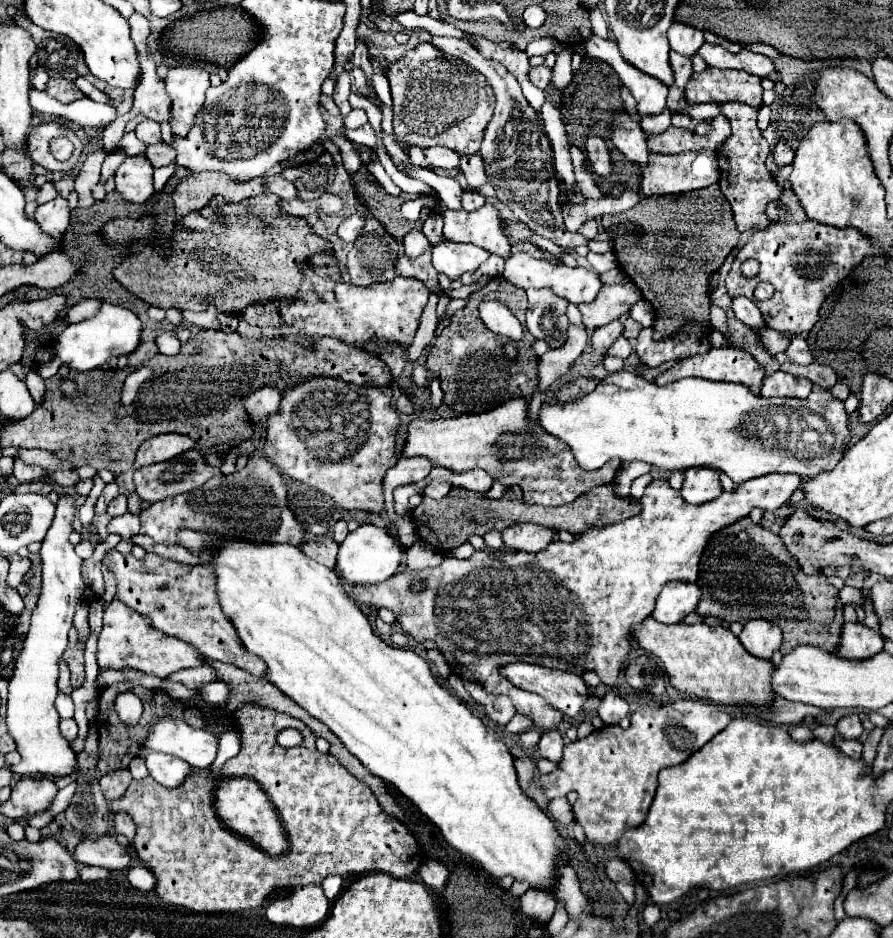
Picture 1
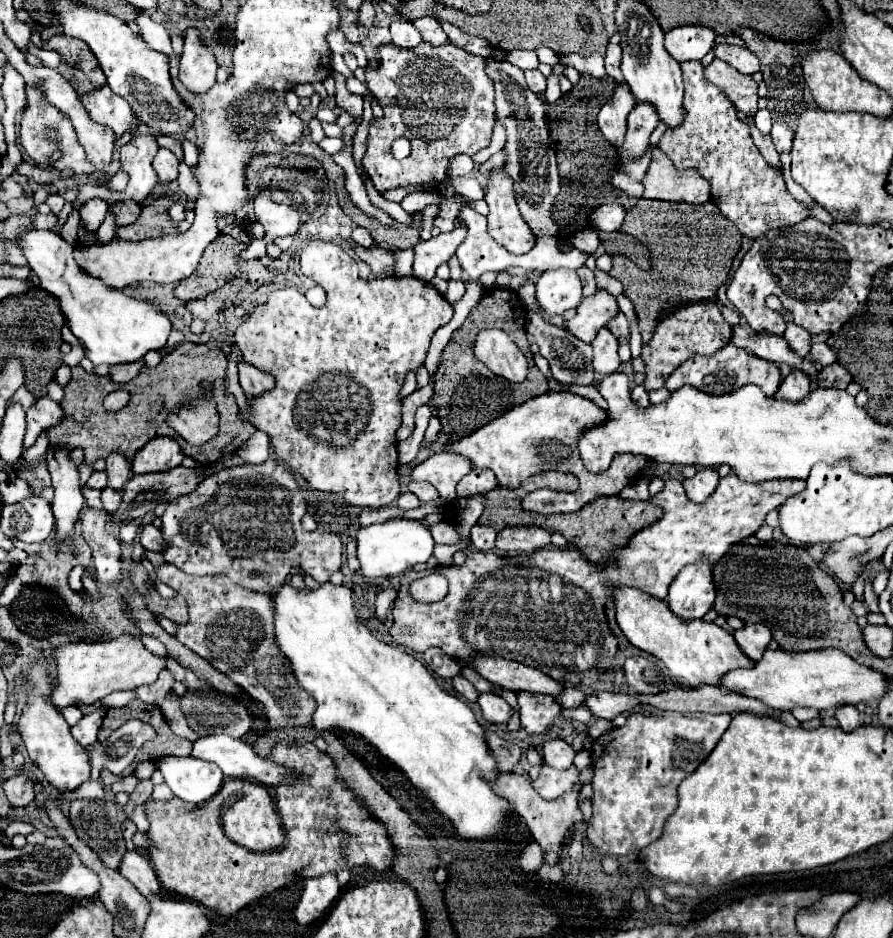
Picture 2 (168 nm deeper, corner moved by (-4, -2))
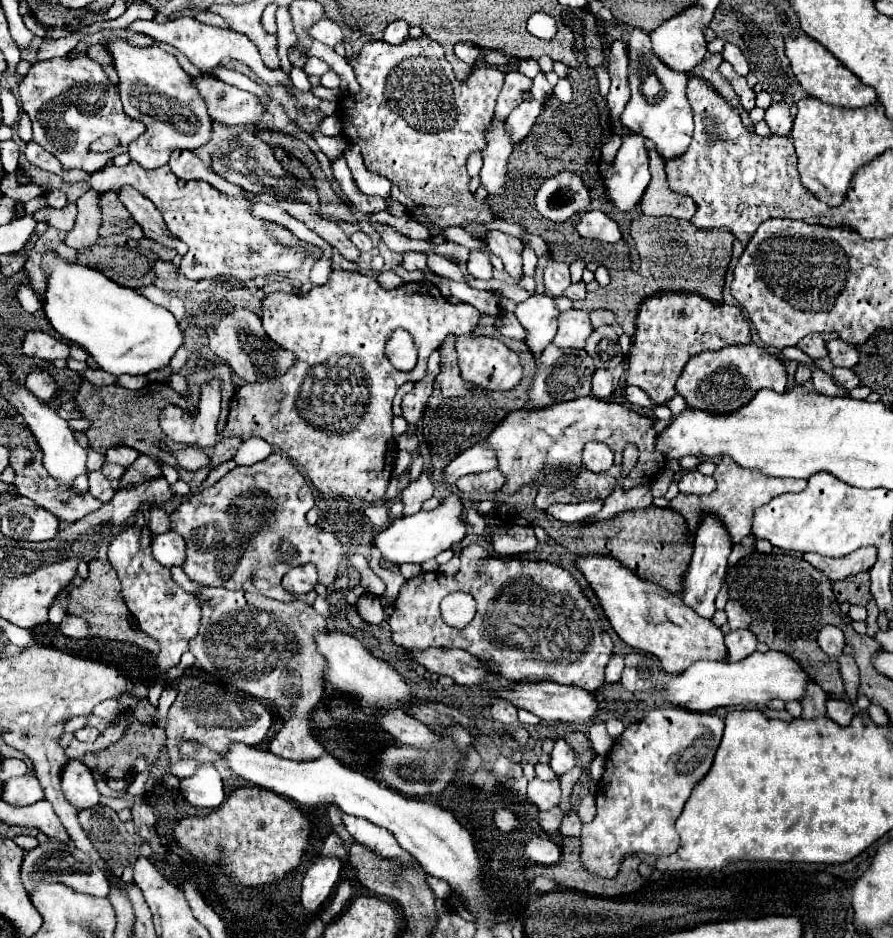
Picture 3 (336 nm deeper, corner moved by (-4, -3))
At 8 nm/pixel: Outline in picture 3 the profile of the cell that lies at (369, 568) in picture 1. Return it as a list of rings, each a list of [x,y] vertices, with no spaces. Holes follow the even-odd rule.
[[[457,493],[445,495],[441,499],[439,507],[431,511],[419,511],[409,517],[395,519],[385,531],[377,533],[375,547],[381,551],[383,561],[389,565],[403,565],[403,563],[423,563],[427,559],[437,557],[441,551],[451,549],[455,543],[459,543],[467,535],[465,521],[461,519],[463,513],[463,499]]]

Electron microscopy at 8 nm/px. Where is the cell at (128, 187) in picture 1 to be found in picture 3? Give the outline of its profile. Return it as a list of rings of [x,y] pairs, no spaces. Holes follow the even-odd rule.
[[[105,39],[103,43],[109,43],[109,51],[115,59],[115,69],[119,73],[119,95],[123,101],[123,111],[125,115],[145,123],[145,133],[139,135],[131,145],[129,145],[129,155],[135,163],[141,167],[163,167],[169,161],[171,151],[175,149],[199,149],[209,143],[211,139],[211,129],[213,129],[213,119],[207,113],[207,105],[203,97],[199,95],[197,87],[193,85],[191,77],[181,69],[179,61],[175,55],[165,53],[159,47],[133,47],[125,39]]]

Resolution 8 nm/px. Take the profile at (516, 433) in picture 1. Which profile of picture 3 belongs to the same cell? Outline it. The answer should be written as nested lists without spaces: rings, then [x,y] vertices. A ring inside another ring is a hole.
[[[581,397],[573,403],[555,403],[545,411],[519,409],[509,413],[505,421],[489,435],[487,443],[493,445],[499,471],[507,477],[507,483],[501,491],[511,495],[523,485],[543,485],[543,491],[537,495],[537,507],[547,509],[551,503],[583,503],[605,499],[621,475],[621,459],[627,443],[637,443],[639,461],[623,481],[623,487],[631,489],[635,485],[649,485],[667,465],[665,455],[655,449],[659,433],[653,429],[653,423],[655,421],[647,415],[627,409],[621,403],[601,401],[597,397]],[[589,441],[603,441],[611,447],[615,453],[615,463],[609,471],[593,473],[583,469],[581,451]]]

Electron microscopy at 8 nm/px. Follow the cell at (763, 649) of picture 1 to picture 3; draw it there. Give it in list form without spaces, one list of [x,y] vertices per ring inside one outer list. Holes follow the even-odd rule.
[[[739,629],[725,635],[725,647],[727,647],[727,661],[741,661],[755,651],[757,639],[749,629]]]

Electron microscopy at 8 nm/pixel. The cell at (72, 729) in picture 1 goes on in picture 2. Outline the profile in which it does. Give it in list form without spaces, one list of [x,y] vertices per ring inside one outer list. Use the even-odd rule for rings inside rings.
[[[105,712],[85,714],[75,726],[71,726],[73,738],[75,738],[81,746],[89,746],[91,742],[95,742],[95,740],[97,740],[97,730],[99,730],[99,726],[101,726],[103,716],[105,716]]]

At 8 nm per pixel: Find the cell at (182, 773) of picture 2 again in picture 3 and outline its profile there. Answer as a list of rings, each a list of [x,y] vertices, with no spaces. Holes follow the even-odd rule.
[[[203,763],[193,777],[181,779],[179,789],[195,807],[217,809],[225,801],[225,787],[221,773],[213,763]]]

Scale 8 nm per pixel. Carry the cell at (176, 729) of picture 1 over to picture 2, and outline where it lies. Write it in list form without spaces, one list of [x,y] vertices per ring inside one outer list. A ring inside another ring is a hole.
[[[199,736],[193,742],[191,756],[217,764],[221,768],[221,772],[225,774],[225,778],[249,778],[249,780],[257,780],[265,786],[275,786],[275,784],[289,782],[295,778],[293,772],[285,772],[285,768],[279,768],[273,762],[257,756],[245,740],[237,740],[237,738],[229,738],[229,736]]]

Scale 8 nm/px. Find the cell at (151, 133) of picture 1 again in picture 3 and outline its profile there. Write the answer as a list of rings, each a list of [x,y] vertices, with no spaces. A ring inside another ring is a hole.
[[[181,149],[173,151],[173,155],[169,159],[169,167],[171,167],[171,171],[179,179],[185,179],[185,181],[189,181],[189,179],[207,181],[207,183],[211,183],[213,187],[217,187],[219,191],[225,191],[228,195],[243,196],[248,200],[250,199],[247,191],[236,185],[227,183],[221,175],[217,175],[215,171],[211,171],[193,151],[181,151]]]

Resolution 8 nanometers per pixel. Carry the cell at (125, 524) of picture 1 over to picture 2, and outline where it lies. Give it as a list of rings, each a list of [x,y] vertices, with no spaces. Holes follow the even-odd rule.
[[[147,524],[143,526],[141,530],[141,536],[139,536],[139,542],[143,544],[143,548],[147,550],[155,550],[155,552],[161,552],[161,532],[159,528],[155,528],[153,524]]]

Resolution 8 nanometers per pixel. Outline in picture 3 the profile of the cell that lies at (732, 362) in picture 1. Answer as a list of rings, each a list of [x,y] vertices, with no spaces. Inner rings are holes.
[[[749,343],[745,347],[727,347],[719,351],[693,355],[677,381],[677,393],[685,397],[691,409],[709,411],[713,415],[733,413],[745,407],[753,399],[753,395],[765,387],[777,393],[785,393],[787,373],[783,361],[777,355],[757,347],[755,343]]]

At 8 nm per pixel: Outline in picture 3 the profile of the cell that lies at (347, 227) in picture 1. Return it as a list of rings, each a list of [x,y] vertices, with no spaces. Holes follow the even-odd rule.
[[[357,231],[357,233],[353,233],[351,235],[351,241],[353,241],[353,245],[359,249],[359,251],[371,251],[371,239],[363,233],[363,231]]]

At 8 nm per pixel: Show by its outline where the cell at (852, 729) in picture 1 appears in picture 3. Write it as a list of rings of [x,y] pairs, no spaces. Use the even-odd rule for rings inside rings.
[[[829,697],[825,707],[827,707],[827,717],[841,727],[847,727],[855,715],[855,707],[841,697]]]

